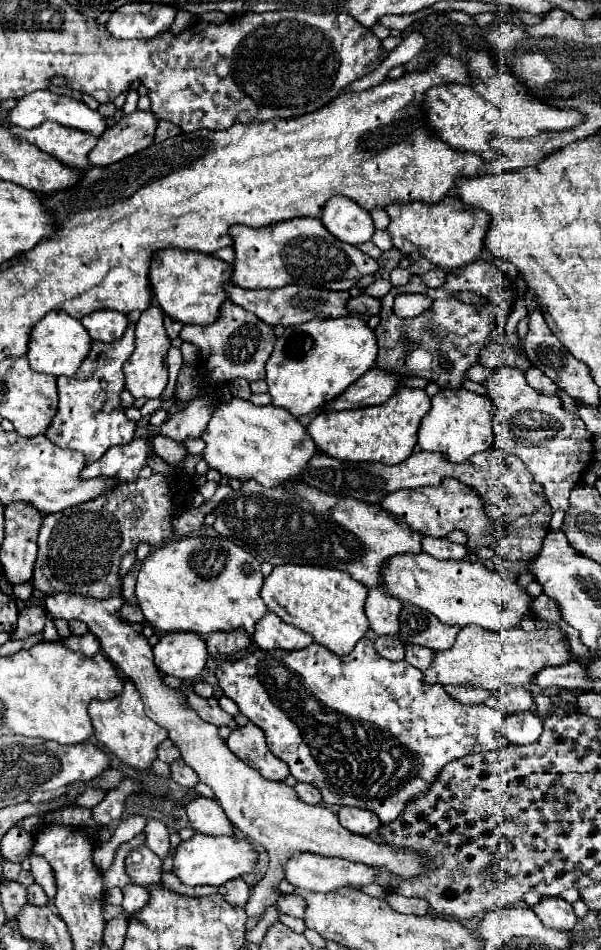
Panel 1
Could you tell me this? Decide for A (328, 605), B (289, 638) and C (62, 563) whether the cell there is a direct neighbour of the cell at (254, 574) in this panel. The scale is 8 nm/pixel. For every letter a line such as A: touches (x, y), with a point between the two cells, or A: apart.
A: touches (261, 597)
B: touches (257, 623)
C: touches (163, 543)

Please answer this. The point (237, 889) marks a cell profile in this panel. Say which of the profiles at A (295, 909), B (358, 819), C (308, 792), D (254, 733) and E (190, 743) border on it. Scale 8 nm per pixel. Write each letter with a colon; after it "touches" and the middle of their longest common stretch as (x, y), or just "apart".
A: apart
B: apart
C: apart
D: apart
E: touches (247, 899)

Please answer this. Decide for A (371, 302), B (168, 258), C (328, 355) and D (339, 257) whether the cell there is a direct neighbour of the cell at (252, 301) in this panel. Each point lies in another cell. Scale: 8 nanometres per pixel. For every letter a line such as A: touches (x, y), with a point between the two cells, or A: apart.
A: touches (350, 307)
B: touches (227, 290)
C: touches (319, 318)
D: touches (290, 284)

